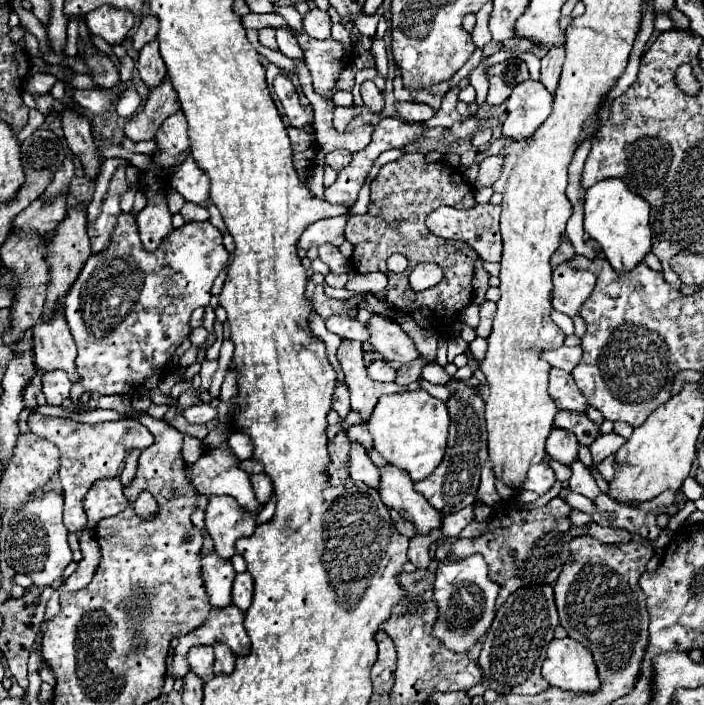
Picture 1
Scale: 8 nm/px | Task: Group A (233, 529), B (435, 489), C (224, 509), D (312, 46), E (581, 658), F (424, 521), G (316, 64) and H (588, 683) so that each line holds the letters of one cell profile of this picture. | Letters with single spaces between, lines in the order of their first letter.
A C
B
D G
E H
F

